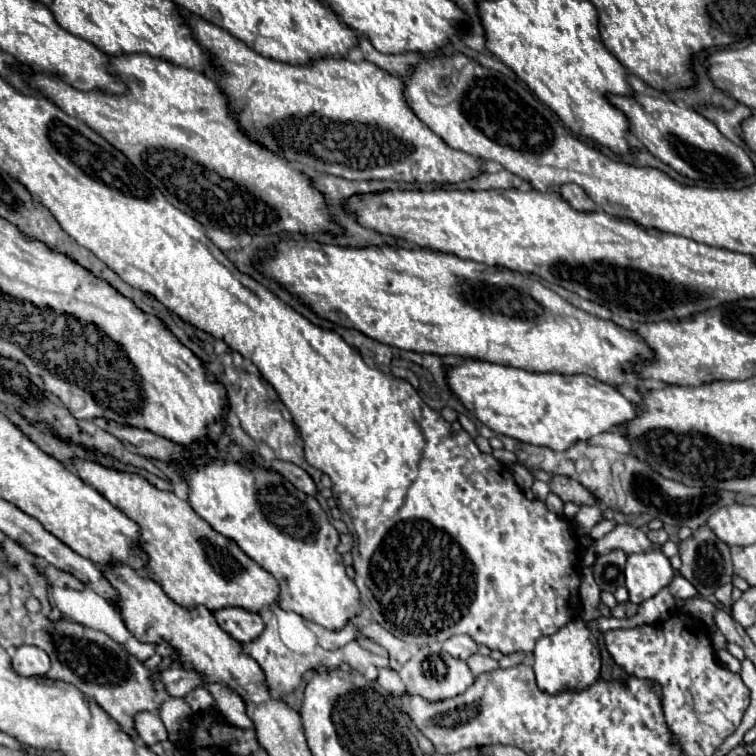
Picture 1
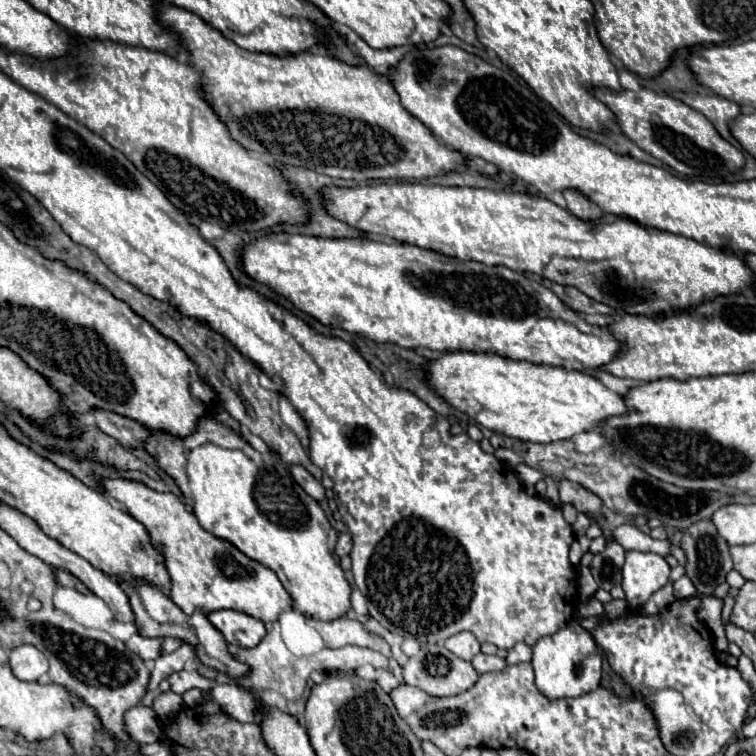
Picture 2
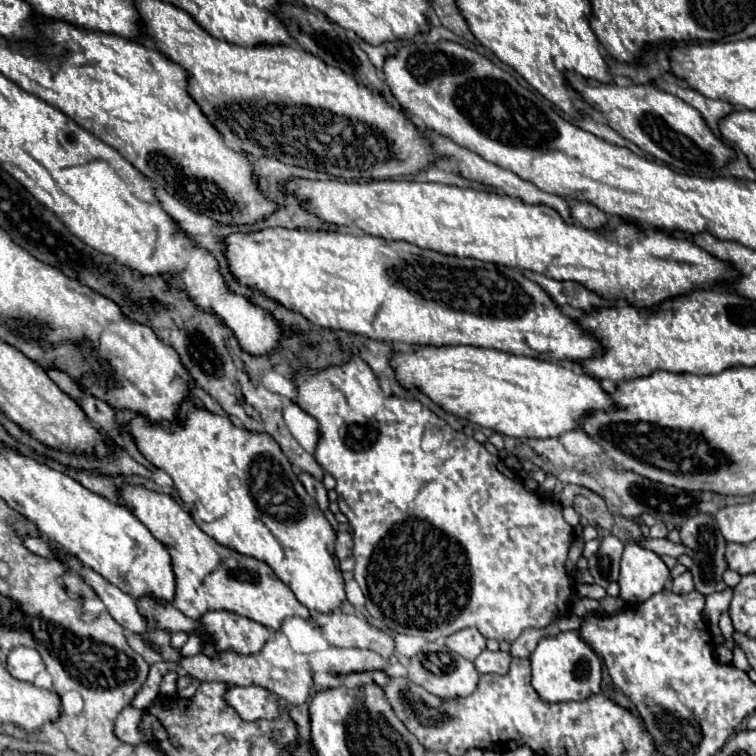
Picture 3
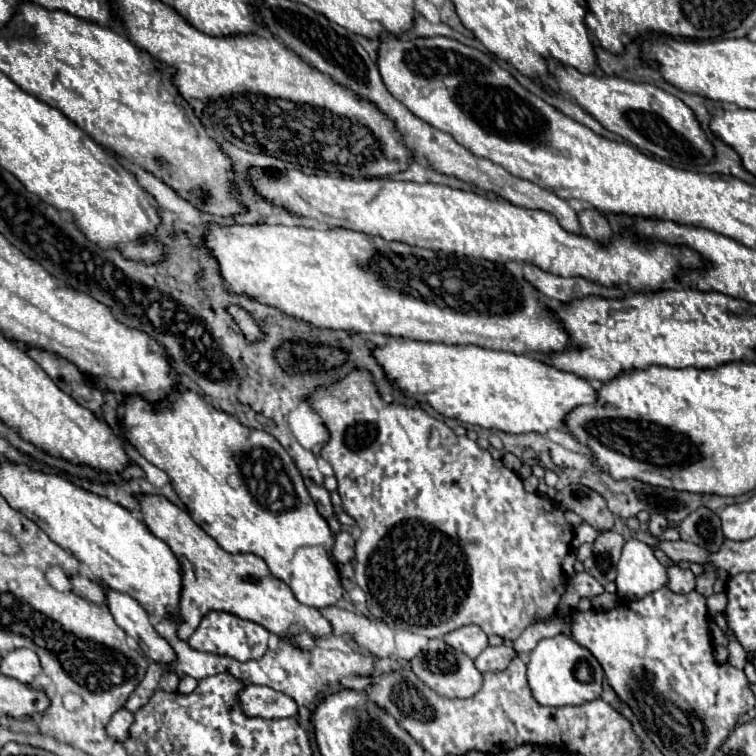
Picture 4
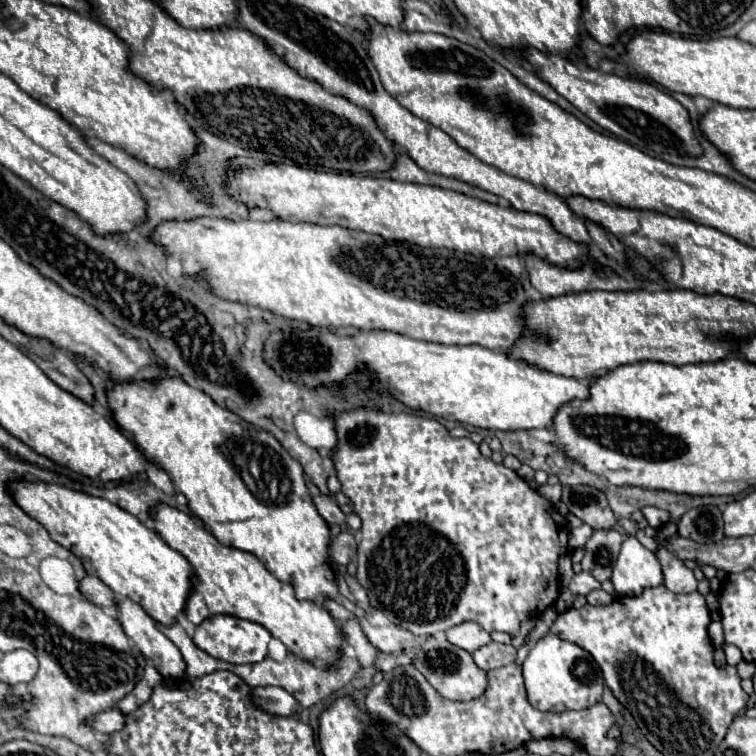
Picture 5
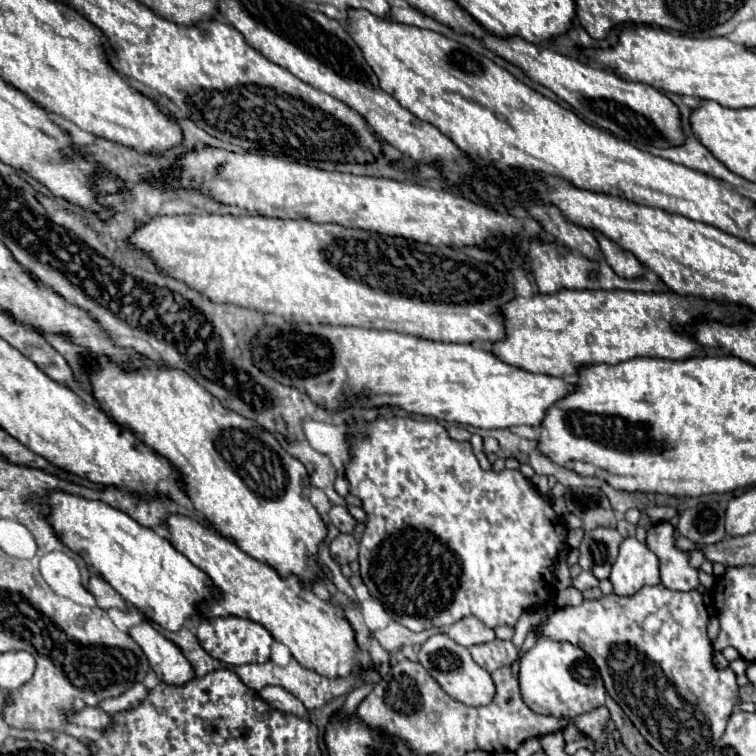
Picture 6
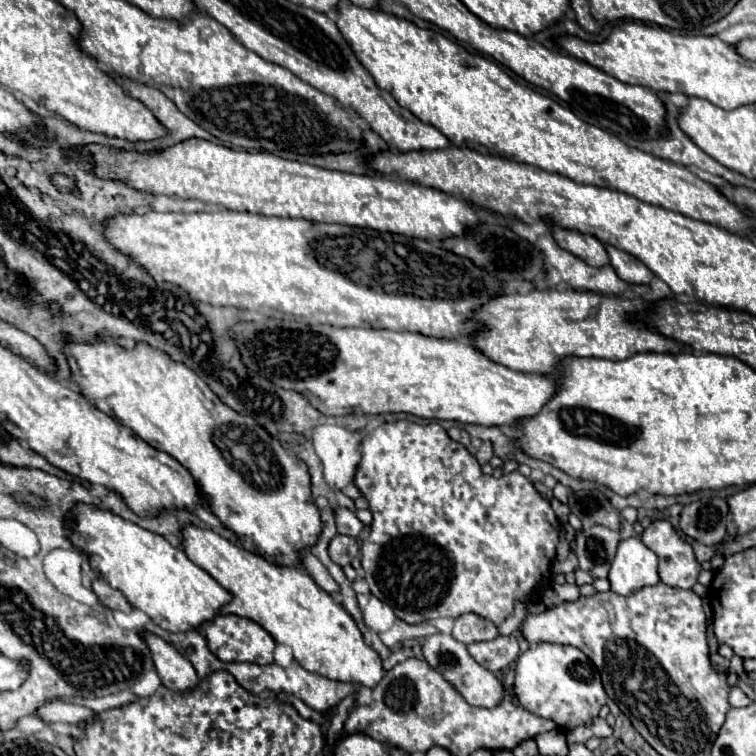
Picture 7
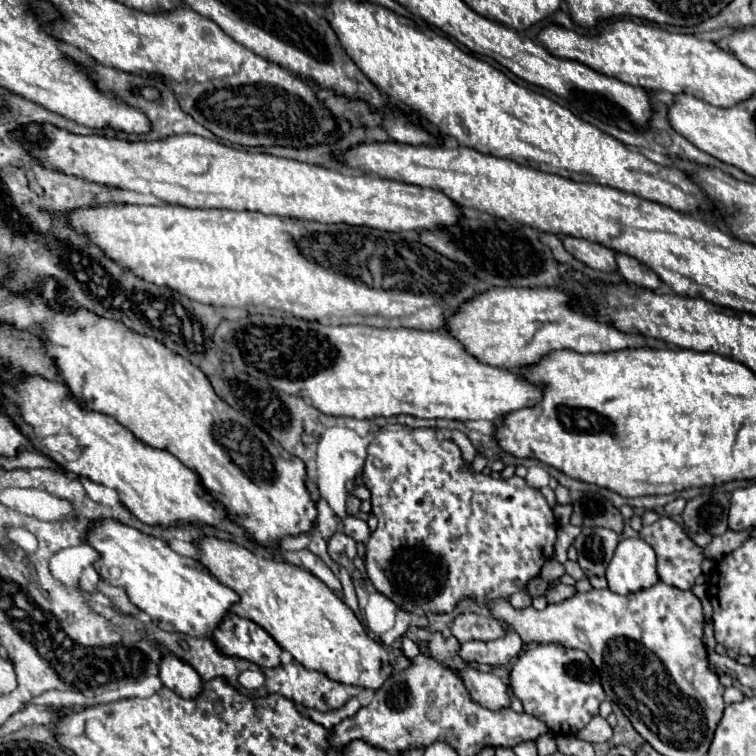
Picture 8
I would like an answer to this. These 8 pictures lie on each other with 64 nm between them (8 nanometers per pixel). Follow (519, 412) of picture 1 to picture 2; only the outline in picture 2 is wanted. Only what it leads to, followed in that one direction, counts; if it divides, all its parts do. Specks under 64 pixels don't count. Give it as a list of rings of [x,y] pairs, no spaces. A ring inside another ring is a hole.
[[[444,352],[438,358],[432,358],[432,368],[428,368],[428,376],[432,376],[432,388],[436,388],[436,396],[444,398],[456,410],[468,414],[476,424],[496,434],[528,442],[568,440],[578,432],[600,426],[608,416],[626,414],[622,396],[610,392],[604,384],[584,372],[566,370],[560,366],[534,364],[526,360],[512,360],[494,352]]]

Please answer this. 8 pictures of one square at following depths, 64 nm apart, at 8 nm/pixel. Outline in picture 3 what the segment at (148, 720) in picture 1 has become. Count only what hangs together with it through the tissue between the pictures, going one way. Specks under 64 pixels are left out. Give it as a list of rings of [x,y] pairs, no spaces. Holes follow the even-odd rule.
[[[132,706],[124,708],[124,710],[120,712],[120,716],[116,718],[116,724],[114,724],[116,738],[122,740],[122,742],[126,742],[126,744],[138,746],[138,744],[144,740],[144,736],[142,736],[140,730],[138,730],[140,716],[142,716],[140,710],[136,710],[136,708],[132,708]]]

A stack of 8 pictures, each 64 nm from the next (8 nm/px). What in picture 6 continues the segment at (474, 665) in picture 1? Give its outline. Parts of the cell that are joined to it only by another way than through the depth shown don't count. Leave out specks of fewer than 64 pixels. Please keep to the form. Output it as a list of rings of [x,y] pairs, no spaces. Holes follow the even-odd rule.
[[[492,640],[488,644],[476,644],[470,648],[472,658],[476,664],[486,668],[488,672],[494,672],[502,666],[510,666],[518,658],[518,648],[510,640]]]

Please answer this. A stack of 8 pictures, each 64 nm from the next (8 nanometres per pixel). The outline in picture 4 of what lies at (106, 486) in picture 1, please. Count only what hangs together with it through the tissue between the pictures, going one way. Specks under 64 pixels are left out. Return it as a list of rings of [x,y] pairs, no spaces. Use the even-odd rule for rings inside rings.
[[[142,496],[142,514],[144,522],[150,532],[164,540],[172,552],[182,562],[182,594],[180,594],[180,616],[182,623],[178,626],[177,635],[183,640],[193,634],[198,628],[200,620],[212,612],[232,612],[244,620],[252,620],[268,632],[292,642],[294,636],[290,634],[290,626],[300,626],[314,638],[328,638],[332,636],[332,626],[324,616],[320,616],[318,608],[300,604],[292,590],[278,578],[274,578],[266,566],[266,562],[254,554],[230,554],[218,546],[218,542],[208,536],[186,510],[180,510],[164,496]]]

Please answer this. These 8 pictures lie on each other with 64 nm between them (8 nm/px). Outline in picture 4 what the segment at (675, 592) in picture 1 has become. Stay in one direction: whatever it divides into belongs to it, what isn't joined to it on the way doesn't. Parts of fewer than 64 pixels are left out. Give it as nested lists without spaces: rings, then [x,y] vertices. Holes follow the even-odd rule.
[[[678,564],[668,566],[668,588],[672,592],[688,594],[694,590],[694,586],[696,586],[696,580],[690,570],[682,570],[682,568],[678,568]]]

